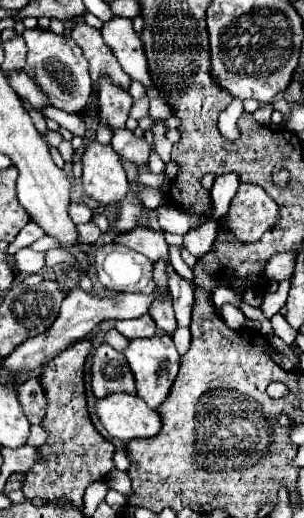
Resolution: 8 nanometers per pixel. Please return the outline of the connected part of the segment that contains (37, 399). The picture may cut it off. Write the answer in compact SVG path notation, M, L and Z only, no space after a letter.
M36 377L26 379L20 387L18 387L18 401L22 403L24 415L28 417L28 421L40 423L46 415L46 399L44 399L44 391L40 391L40 381Z

